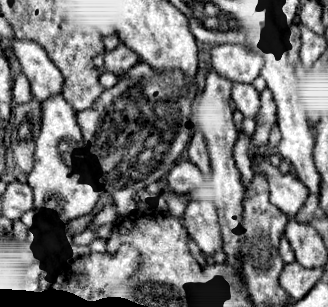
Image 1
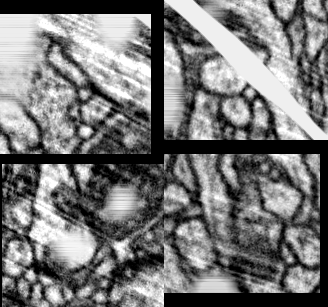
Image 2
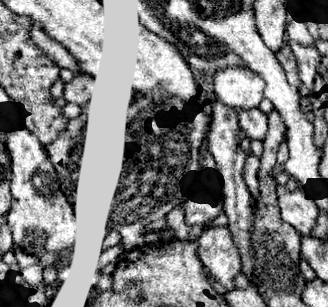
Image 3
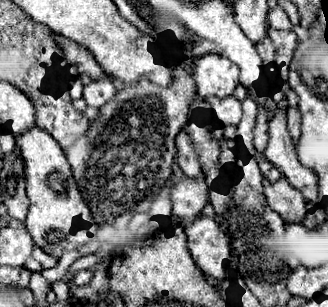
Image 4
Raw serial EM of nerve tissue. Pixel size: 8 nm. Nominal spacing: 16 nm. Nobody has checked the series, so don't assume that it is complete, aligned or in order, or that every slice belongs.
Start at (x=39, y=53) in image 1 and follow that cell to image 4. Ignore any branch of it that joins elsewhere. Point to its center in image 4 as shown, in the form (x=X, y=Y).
(x=15, y=113)

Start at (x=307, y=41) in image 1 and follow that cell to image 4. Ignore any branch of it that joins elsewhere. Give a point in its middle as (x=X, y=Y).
(x=285, y=43)

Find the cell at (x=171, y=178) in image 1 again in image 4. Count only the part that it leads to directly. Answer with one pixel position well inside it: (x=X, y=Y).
(x=189, y=198)

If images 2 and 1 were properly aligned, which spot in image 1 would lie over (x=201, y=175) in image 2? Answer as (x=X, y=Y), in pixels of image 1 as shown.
(x=216, y=158)

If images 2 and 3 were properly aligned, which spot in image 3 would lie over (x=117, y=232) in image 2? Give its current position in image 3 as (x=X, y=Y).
(x=129, y=218)

